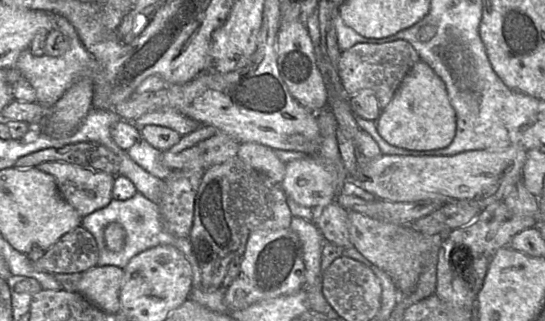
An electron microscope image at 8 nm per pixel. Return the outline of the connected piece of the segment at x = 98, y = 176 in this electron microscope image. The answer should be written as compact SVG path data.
M45 162L36 168L53 176L62 198L82 217L106 207L112 200L114 175L65 162Z

